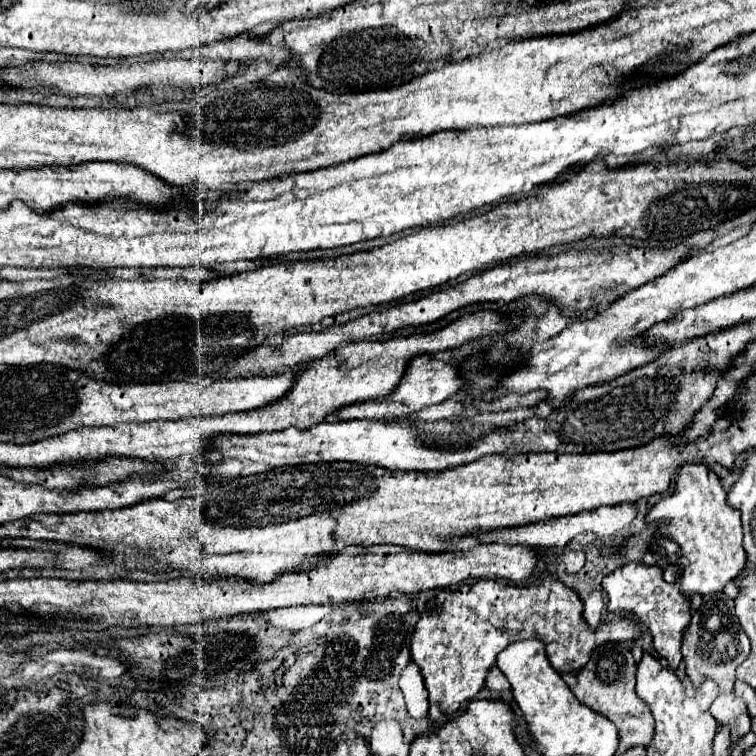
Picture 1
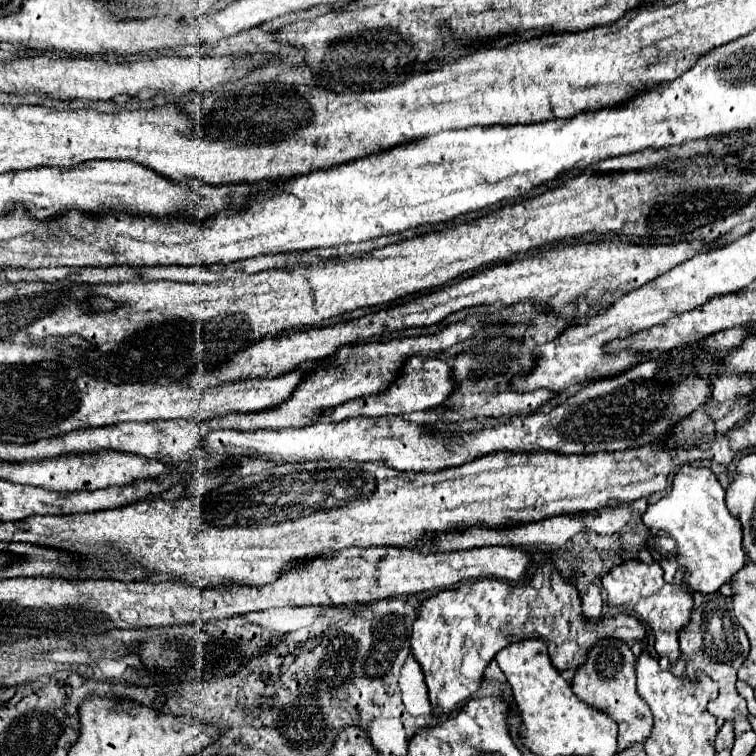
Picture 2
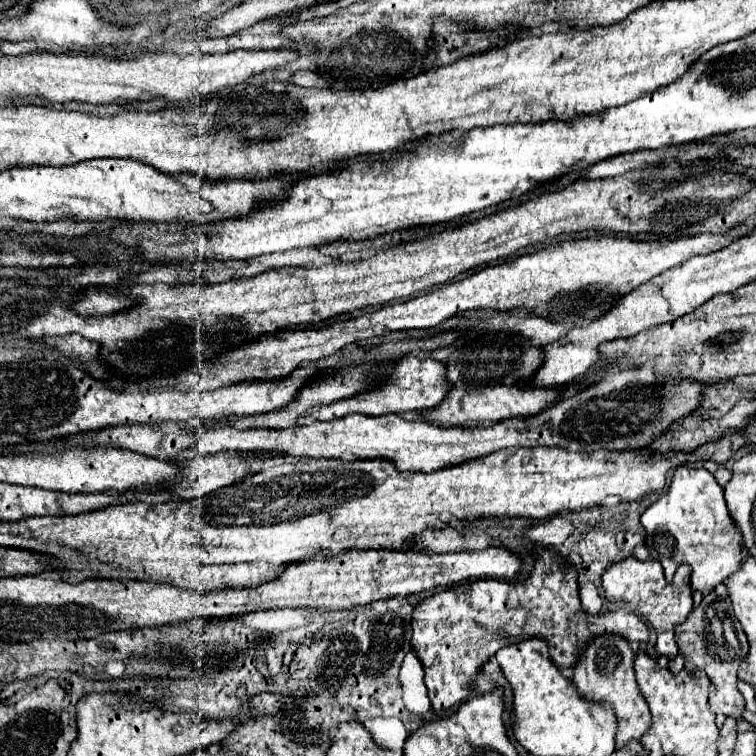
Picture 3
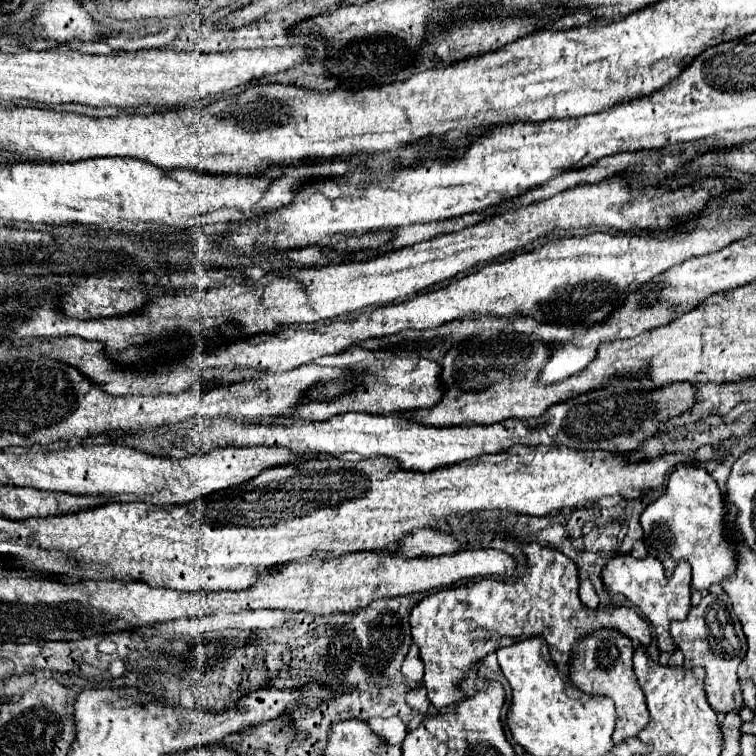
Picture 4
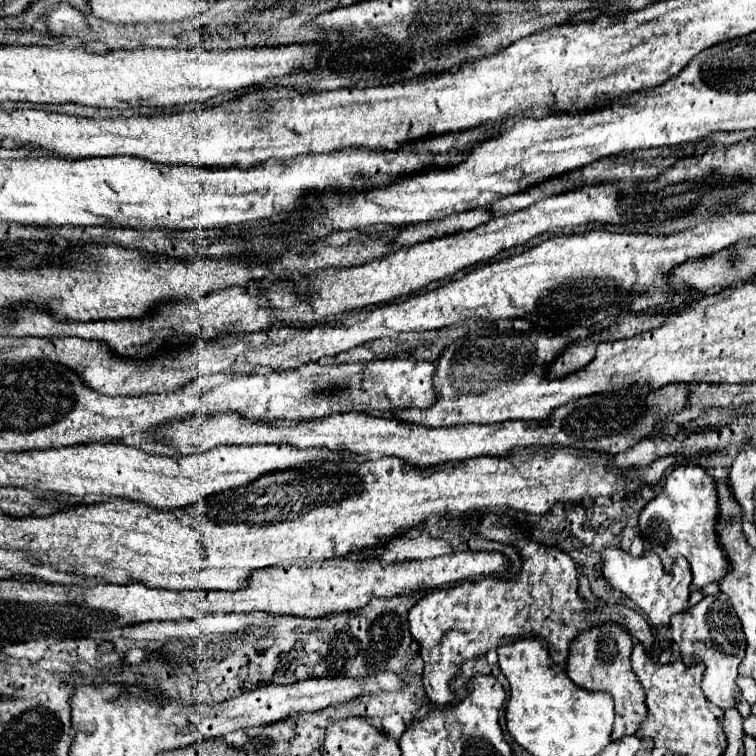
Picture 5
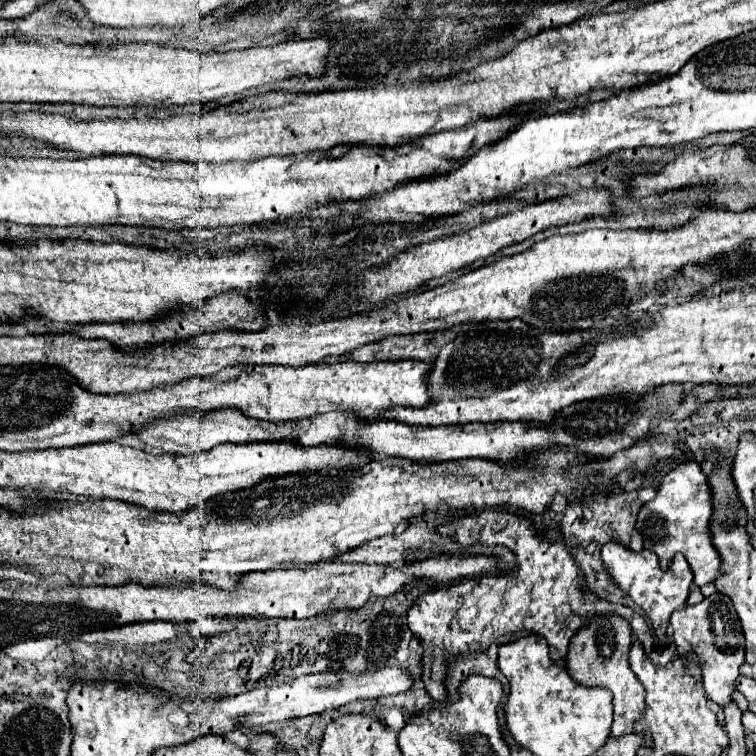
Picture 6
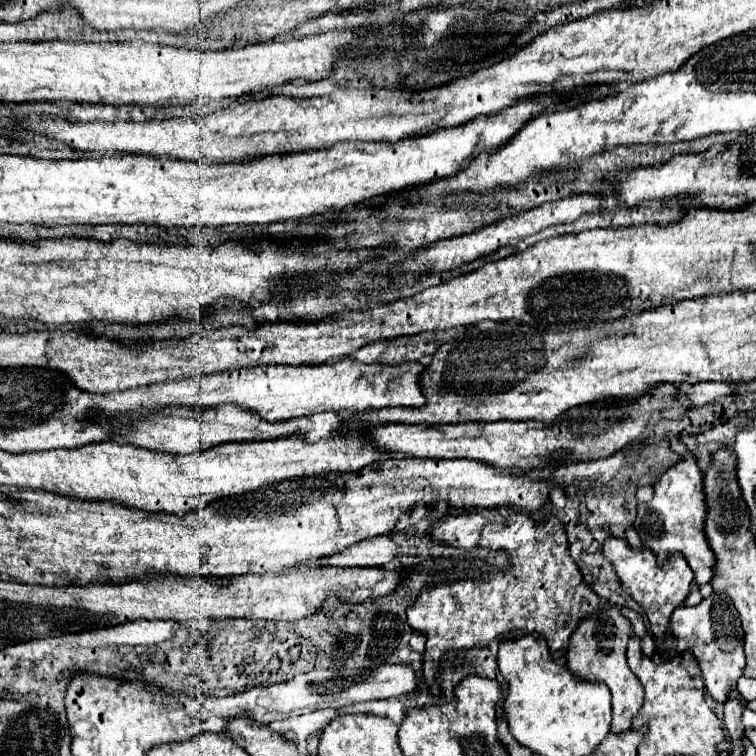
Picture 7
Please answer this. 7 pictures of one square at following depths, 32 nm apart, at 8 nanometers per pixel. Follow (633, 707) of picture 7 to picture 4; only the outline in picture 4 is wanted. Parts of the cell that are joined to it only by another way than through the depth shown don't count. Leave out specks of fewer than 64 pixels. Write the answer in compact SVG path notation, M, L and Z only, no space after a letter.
M600 628L574 644L572 660L570 660L570 680L588 694L606 694L616 704L616 728L612 740L616 744L624 742L626 738L638 736L638 732L648 724L648 710L644 692L636 680L632 670L632 652L634 644L628 636L624 636L616 628Z

